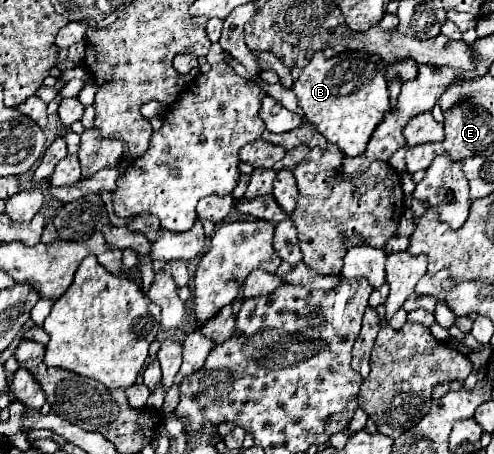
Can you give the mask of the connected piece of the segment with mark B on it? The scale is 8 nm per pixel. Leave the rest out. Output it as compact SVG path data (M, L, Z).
M364 51L340 53L332 59L324 59L322 53L316 53L294 83L294 93L306 121L312 123L328 143L338 145L346 157L364 153L372 131L382 121L384 113L390 111L384 61L378 55L366 55Z

